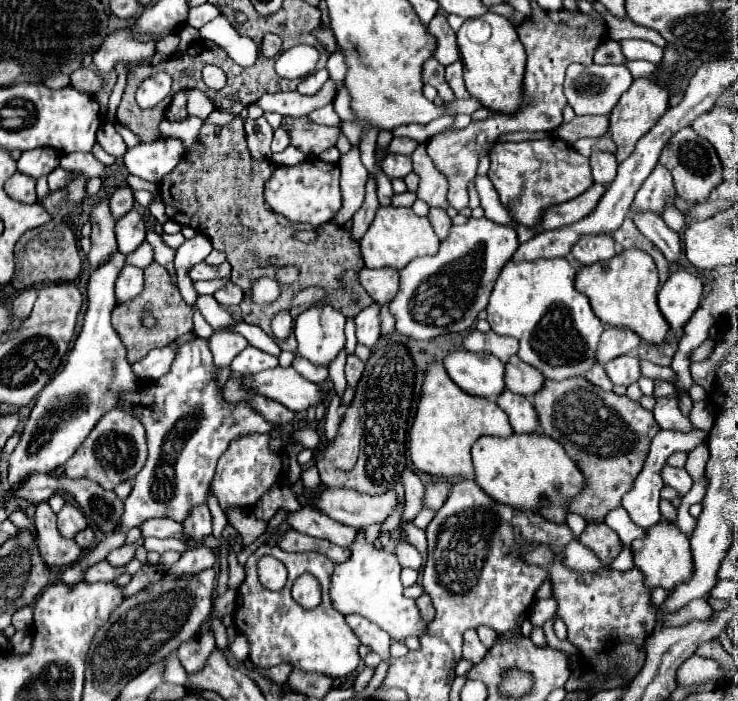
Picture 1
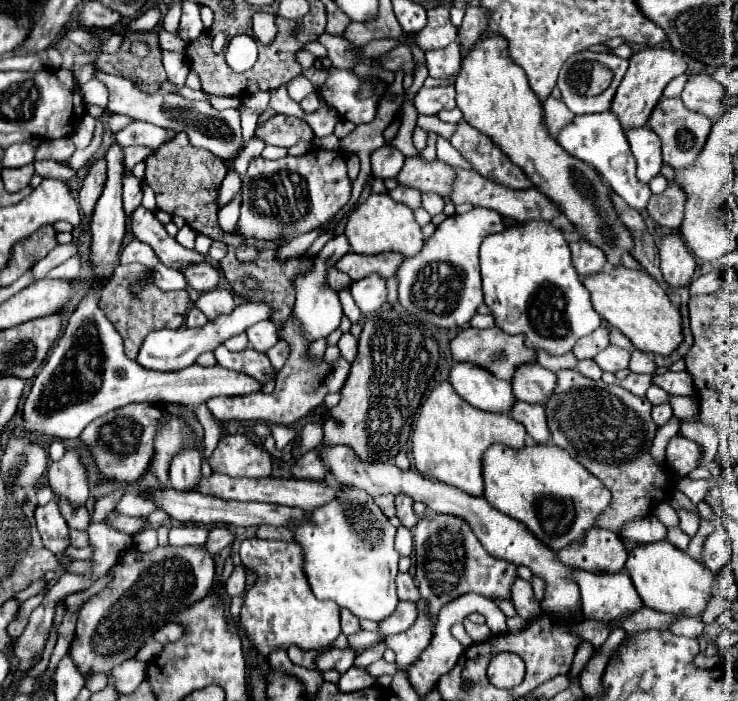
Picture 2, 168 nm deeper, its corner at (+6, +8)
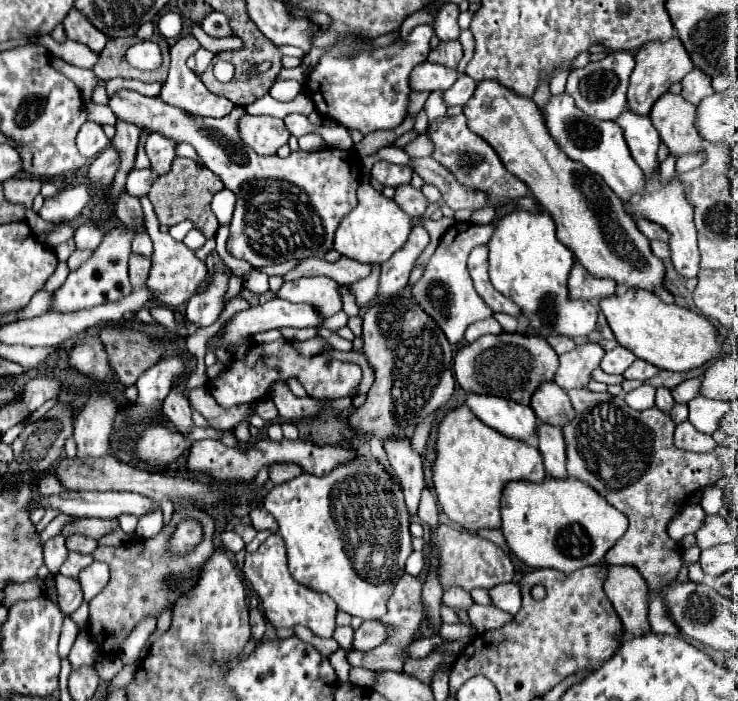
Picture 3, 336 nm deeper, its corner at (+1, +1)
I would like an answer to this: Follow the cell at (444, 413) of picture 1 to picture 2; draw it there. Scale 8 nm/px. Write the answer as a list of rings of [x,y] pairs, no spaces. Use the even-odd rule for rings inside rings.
[[[439,381],[435,383],[435,387],[429,391],[429,395],[425,397],[423,405],[421,405],[421,413],[411,437],[413,443],[413,461],[415,467],[419,469],[419,473],[447,483],[447,485],[455,485],[459,489],[463,489],[469,495],[483,495],[483,477],[481,477],[481,455],[483,451],[491,445],[491,443],[505,443],[509,447],[523,447],[525,445],[525,427],[521,427],[517,421],[511,419],[511,415],[493,415],[489,411],[481,411],[477,407],[471,407],[469,403],[463,403],[463,399],[459,399],[459,395],[455,395],[455,391],[451,391],[451,383]]]

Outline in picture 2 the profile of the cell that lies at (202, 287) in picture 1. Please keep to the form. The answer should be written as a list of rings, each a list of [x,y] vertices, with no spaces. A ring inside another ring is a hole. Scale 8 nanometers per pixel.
[[[159,263],[153,271],[155,283],[163,289],[163,291],[171,291],[171,289],[185,289],[187,287],[187,279],[181,271],[175,271],[171,267],[165,267],[163,263]]]

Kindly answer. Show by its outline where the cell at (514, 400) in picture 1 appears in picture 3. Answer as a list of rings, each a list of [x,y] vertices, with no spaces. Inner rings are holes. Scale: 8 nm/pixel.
[[[540,424],[540,434],[536,434],[536,438],[538,438],[538,450],[542,452],[548,476],[568,478],[568,472],[566,472],[566,442],[564,442],[562,430],[556,428],[556,426]]]

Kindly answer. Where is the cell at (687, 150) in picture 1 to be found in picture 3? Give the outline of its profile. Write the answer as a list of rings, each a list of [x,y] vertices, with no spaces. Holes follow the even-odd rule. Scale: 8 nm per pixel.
[[[666,92],[650,110],[650,120],[654,128],[676,156],[696,152],[704,144],[700,142],[700,136],[694,128],[694,110],[696,106],[672,92]]]

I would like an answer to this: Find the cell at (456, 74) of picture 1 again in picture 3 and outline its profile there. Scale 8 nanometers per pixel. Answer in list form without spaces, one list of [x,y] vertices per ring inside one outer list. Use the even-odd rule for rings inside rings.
[[[452,40],[452,42],[440,42],[428,56],[430,62],[436,64],[444,64],[444,66],[458,66],[458,62],[462,60],[462,44],[460,40]]]

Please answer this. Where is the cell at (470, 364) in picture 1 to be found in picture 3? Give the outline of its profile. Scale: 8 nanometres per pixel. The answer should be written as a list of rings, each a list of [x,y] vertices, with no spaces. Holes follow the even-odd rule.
[[[468,394],[466,406],[490,428],[496,432],[514,438],[532,442],[538,428],[538,418],[530,406],[508,402],[508,398]]]

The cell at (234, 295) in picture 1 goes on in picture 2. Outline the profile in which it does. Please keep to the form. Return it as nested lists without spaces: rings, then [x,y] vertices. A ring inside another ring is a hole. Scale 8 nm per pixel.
[[[203,263],[203,265],[195,265],[195,267],[187,267],[187,271],[183,271],[187,275],[187,281],[193,289],[197,291],[211,291],[217,287],[219,283],[219,271],[217,267],[213,267],[211,263]]]

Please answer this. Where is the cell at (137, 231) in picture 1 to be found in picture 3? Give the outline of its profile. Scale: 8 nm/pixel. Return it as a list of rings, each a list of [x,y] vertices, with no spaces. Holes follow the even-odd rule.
[[[132,168],[126,178],[126,190],[128,190],[128,194],[140,198],[140,196],[148,194],[148,186],[152,186],[152,180],[154,180],[152,168],[144,168],[144,170]]]

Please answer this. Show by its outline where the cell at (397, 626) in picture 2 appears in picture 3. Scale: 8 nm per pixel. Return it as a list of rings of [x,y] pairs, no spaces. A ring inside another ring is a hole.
[[[378,620],[372,622],[362,622],[362,626],[358,630],[354,630],[354,642],[352,642],[352,650],[372,650],[374,646],[378,646],[384,640],[384,624],[380,624]]]

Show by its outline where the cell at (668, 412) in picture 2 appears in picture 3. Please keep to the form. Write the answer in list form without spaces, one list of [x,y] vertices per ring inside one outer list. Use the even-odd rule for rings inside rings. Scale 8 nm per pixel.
[[[656,388],[656,408],[668,412],[672,408],[672,404],[674,404],[674,398],[672,398],[670,390],[668,388]]]

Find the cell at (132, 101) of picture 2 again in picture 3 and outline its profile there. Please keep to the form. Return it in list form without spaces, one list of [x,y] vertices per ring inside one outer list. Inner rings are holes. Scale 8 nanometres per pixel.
[[[118,90],[110,96],[108,106],[126,122],[136,122],[150,132],[162,130],[170,134],[170,138],[180,138],[180,142],[188,142],[196,148],[202,164],[236,194],[228,252],[234,258],[250,262],[254,268],[312,256],[324,258],[324,254],[332,250],[332,238],[340,218],[356,206],[360,162],[354,150],[322,148],[318,152],[298,150],[288,158],[258,156],[254,150],[248,150],[248,146],[242,146],[236,134],[236,118],[244,114],[240,106],[220,120],[188,118],[180,114],[180,110],[172,110],[172,106],[164,106],[160,98],[148,98],[134,90]]]

